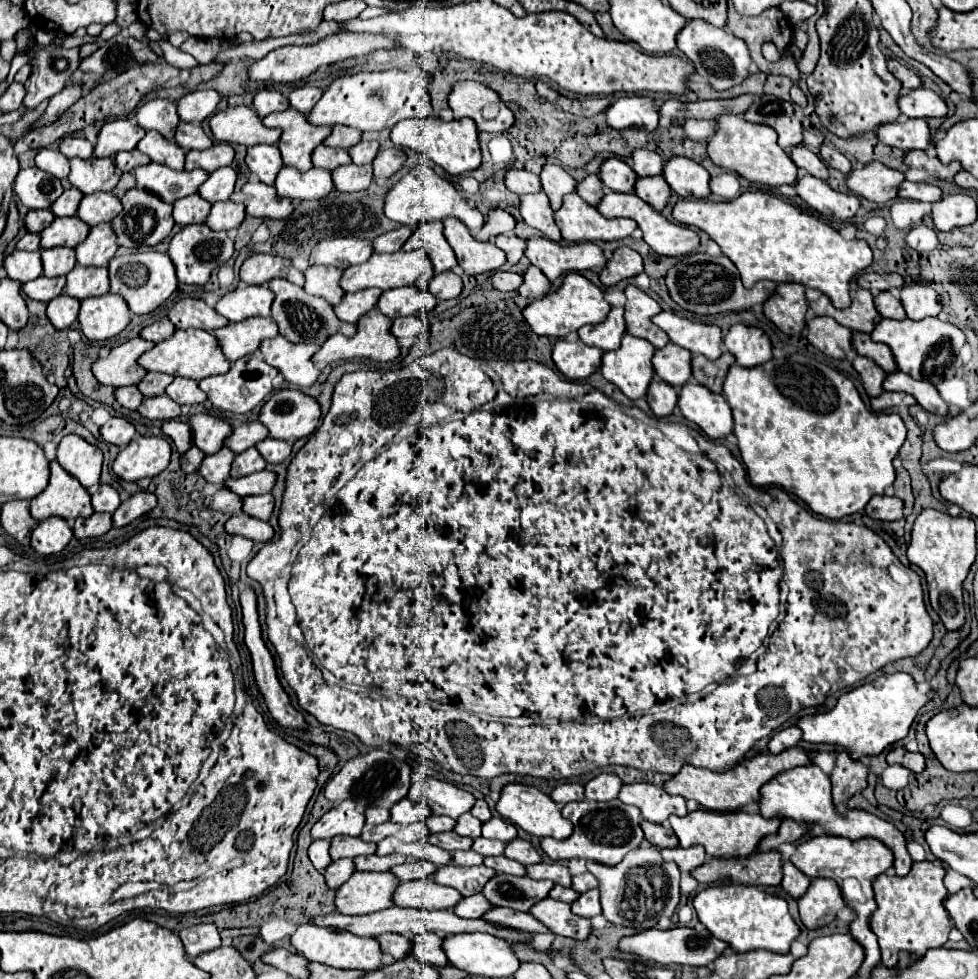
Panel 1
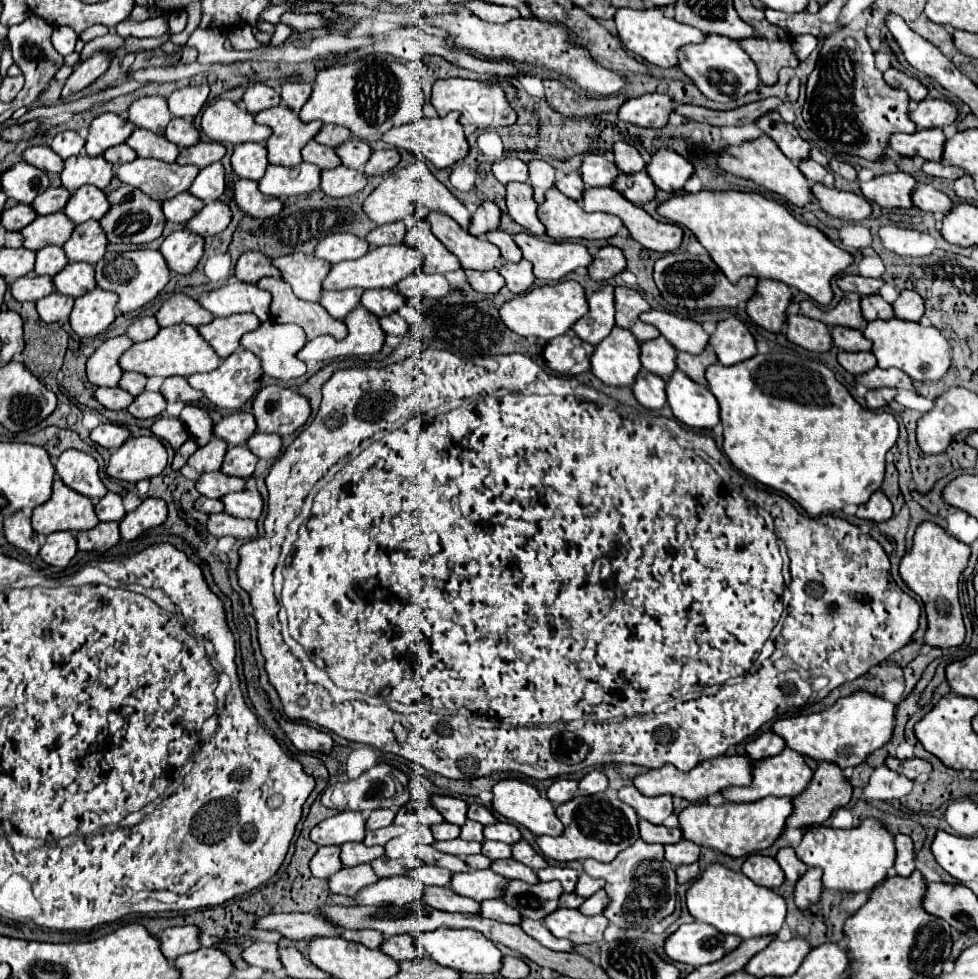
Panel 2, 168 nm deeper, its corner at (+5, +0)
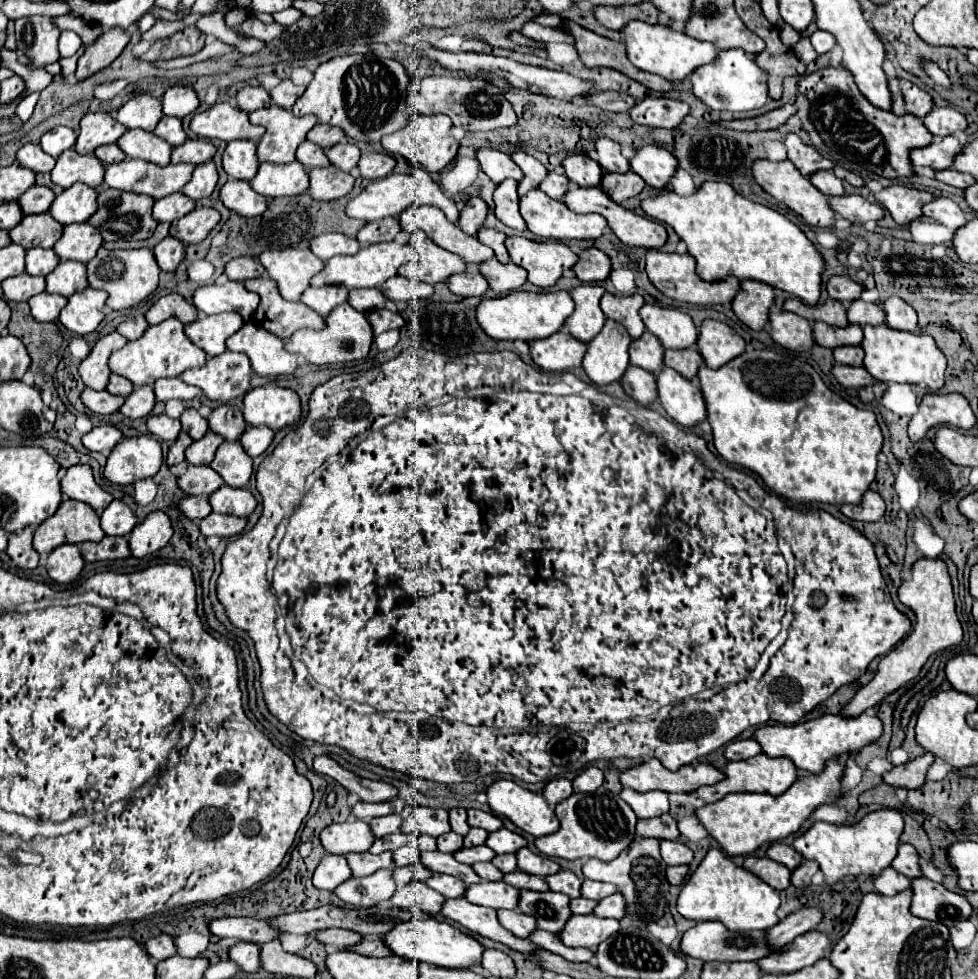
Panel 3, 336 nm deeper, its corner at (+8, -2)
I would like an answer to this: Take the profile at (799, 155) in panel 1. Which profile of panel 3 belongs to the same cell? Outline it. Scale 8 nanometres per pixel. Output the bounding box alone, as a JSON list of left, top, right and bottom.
[810,171,844,197]

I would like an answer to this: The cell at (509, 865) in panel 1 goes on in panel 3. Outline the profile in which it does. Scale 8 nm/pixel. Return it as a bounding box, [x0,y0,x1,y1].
[504,871,548,891]

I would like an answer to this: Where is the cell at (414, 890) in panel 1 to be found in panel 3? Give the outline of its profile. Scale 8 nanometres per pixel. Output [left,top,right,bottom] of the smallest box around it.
[442,897,540,957]

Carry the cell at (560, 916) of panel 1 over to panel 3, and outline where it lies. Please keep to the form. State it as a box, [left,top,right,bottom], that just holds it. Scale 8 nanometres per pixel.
[560,915,620,947]

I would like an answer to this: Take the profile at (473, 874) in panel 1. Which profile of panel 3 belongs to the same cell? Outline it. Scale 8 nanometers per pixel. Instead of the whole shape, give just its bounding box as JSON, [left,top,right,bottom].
[466,881,520,909]

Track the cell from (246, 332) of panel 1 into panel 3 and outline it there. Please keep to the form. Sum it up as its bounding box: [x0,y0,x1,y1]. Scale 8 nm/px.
[184,313,244,357]

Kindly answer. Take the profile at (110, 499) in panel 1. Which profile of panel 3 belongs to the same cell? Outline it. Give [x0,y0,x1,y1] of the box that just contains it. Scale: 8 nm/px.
[100,501,138,537]

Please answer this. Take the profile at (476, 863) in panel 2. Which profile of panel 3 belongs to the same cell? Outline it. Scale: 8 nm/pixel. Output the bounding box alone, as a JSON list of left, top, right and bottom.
[472,863,504,881]

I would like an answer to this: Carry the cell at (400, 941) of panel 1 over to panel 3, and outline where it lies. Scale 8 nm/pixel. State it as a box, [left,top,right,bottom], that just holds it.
[316,929,362,949]

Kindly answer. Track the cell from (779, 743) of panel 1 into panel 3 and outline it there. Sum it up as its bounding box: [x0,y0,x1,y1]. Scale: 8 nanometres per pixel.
[724,739,760,761]

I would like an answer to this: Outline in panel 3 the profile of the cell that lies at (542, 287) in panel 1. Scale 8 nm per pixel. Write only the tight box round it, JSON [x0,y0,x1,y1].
[478,257,526,295]

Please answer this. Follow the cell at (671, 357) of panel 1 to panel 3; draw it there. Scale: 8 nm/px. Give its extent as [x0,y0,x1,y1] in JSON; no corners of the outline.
[628,331,664,375]

